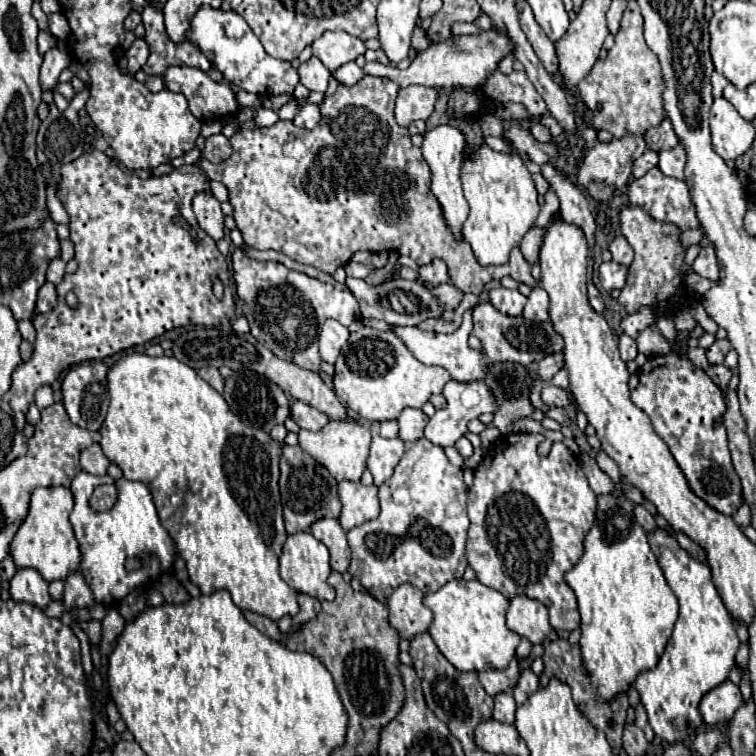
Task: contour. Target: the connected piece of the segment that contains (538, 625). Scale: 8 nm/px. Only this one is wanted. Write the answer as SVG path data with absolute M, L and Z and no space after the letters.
M528 597L510 599L506 623L510 631L518 633L520 637L526 637L532 645L544 643L554 631L548 623L548 609L540 601Z

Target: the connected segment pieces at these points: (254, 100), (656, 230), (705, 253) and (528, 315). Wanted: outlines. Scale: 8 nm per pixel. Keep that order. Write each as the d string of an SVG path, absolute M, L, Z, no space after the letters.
M225 79L223 82L229 85L230 88L236 93L239 105L241 107L254 107L254 109L258 109L258 107L262 106L260 96L242 91L242 89L238 89L236 85L226 81Z
M624 207L620 211L622 233L634 249L634 261L630 265L626 287L622 289L620 303L628 313L634 313L642 305L652 305L656 315L670 311L670 297L684 293L684 277L680 273L680 265L684 261L684 249L678 243L678 229L674 225L658 223L648 217L638 207Z
M706 245L700 249L696 261L692 263L692 271L710 281L718 281L718 261L716 261L716 251L712 249L712 245Z
M542 287L532 289L528 303L524 307L524 319L528 321L548 321L548 293Z

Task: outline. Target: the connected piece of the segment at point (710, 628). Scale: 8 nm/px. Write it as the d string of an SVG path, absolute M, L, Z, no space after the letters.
M656 527L650 531L648 543L658 557L658 565L664 571L670 589L680 601L680 615L674 625L674 635L670 637L656 669L638 675L636 691L640 693L640 703L648 713L654 733L666 743L676 743L700 727L702 717L696 707L704 693L728 679L730 669L736 665L734 655L740 641L736 637L734 621L712 583L708 563L700 563L684 551L676 537L666 529Z

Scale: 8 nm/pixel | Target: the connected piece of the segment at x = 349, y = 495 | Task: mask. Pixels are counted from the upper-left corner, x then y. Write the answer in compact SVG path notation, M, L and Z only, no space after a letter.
M340 481L338 483L338 499L342 505L338 521L344 531L350 531L352 527L362 525L364 521L376 519L380 513L376 485L364 487L362 483Z

